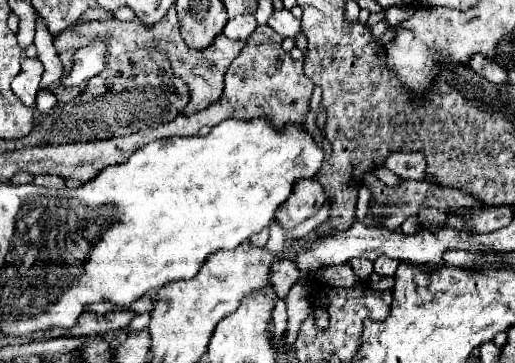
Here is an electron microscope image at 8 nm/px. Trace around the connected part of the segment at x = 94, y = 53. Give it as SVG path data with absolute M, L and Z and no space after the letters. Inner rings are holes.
M96 40L96 42L90 42L88 46L80 48L74 56L74 66L72 66L72 72L66 76L66 86L78 86L86 80L90 80L92 76L100 74L106 66L106 42L104 40Z

